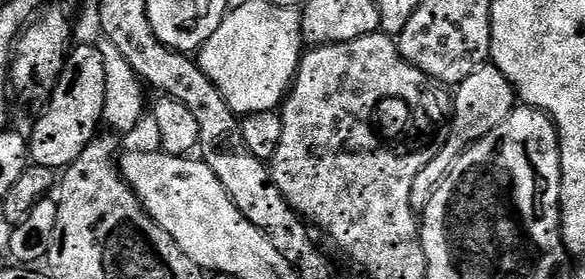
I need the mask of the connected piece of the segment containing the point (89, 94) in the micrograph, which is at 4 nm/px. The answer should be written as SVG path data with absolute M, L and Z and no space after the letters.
M74 44L69 50L69 56L65 59L65 70L57 77L57 86L47 98L46 105L49 106L42 111L41 118L34 123L33 134L28 134L30 162L54 171L64 171L68 165L75 163L75 159L79 159L79 155L83 155L83 151L93 142L93 138L98 136L103 125L104 100L109 96L111 96L109 69L105 66L104 55L93 45Z

